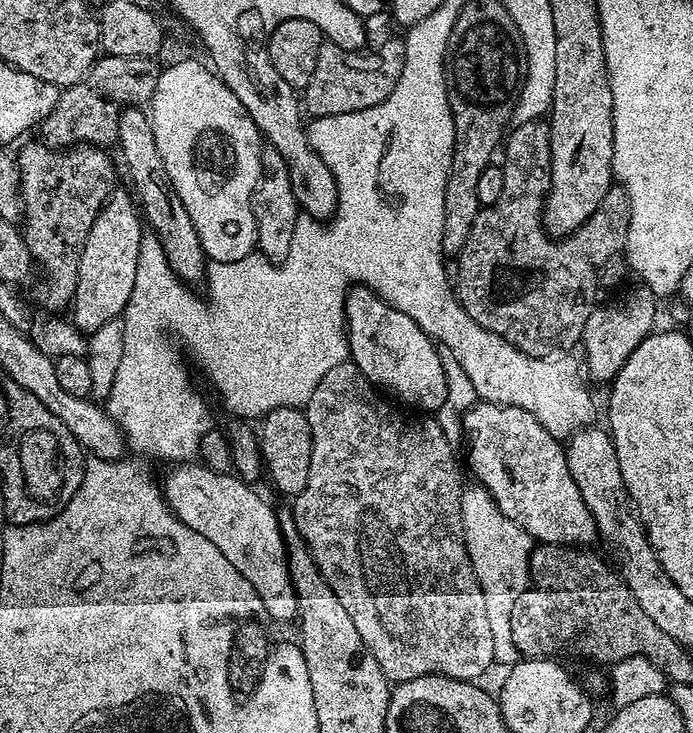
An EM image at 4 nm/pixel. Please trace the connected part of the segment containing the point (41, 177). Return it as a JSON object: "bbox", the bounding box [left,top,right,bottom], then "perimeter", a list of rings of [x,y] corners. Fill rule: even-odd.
{"bbox":[16,142,117,314],"perimeter":[[[35,142],[36,144],[28,144],[16,156],[16,169],[20,171],[20,203],[22,205],[22,235],[26,246],[30,250],[33,261],[44,271],[44,281],[36,288],[36,300],[45,309],[43,310],[48,314],[63,313],[63,308],[67,309],[73,303],[73,296],[75,294],[76,279],[78,278],[79,258],[80,252],[83,250],[84,243],[87,240],[87,235],[90,234],[91,227],[95,224],[95,219],[98,218],[99,212],[104,208],[104,204],[111,195],[113,189],[117,187],[116,182],[116,168],[112,165],[112,160],[107,156],[105,149],[100,146],[77,146],[74,148],[66,148],[57,150],[49,148],[43,142]]]}

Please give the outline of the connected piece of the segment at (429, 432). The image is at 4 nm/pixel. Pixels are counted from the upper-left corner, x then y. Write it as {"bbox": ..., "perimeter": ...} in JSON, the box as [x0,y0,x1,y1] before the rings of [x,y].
{"bbox":[290,362,497,681],"perimeter":[[[342,362],[334,366],[322,377],[322,382],[310,394],[306,401],[306,415],[312,431],[312,453],[310,454],[310,478],[306,478],[306,490],[291,501],[290,511],[322,578],[334,590],[338,602],[346,609],[346,614],[354,622],[362,642],[374,654],[378,666],[388,676],[389,681],[413,680],[419,676],[449,676],[452,680],[479,681],[479,676],[488,672],[491,664],[497,663],[494,650],[494,634],[490,630],[490,614],[486,610],[486,598],[482,594],[482,586],[474,574],[474,566],[468,557],[464,545],[462,530],[462,494],[464,488],[460,484],[460,468],[456,465],[456,456],[452,453],[453,441],[446,438],[439,419],[420,418],[411,420],[403,416],[396,408],[391,408],[385,397],[351,362]]]}

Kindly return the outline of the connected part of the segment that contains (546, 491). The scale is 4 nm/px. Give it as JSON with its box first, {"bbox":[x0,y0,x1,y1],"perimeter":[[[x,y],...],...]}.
{"bbox":[462,402,597,546],"perimeter":[[[477,402],[462,417],[462,436],[468,439],[468,468],[476,475],[475,483],[485,488],[498,510],[526,530],[533,541],[588,546],[597,539],[594,518],[568,469],[565,445],[549,434],[532,412]]]}

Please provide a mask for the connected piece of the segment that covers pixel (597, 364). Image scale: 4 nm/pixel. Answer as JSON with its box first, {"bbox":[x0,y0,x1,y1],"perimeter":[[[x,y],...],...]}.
{"bbox":[582,287,658,382],"perimeter":[[[637,287],[637,292],[629,294],[625,300],[616,300],[613,304],[601,303],[593,307],[590,318],[586,318],[582,349],[588,355],[587,375],[596,380],[611,382],[626,362],[630,354],[654,331],[652,323],[656,320],[658,298],[649,288]]]}

